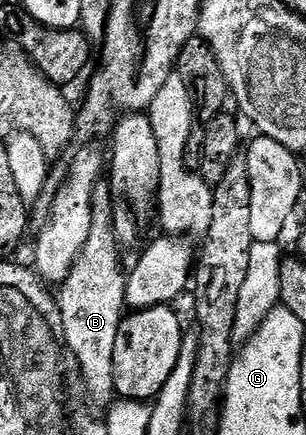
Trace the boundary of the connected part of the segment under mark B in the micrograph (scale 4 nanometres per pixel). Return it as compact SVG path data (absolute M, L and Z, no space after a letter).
M107 183L97 184L92 199L92 225L90 236L86 238L86 246L78 254L70 274L58 288L58 303L62 314L62 330L67 351L76 355L76 364L80 367L80 376L84 379L84 388L88 396L101 410L107 409L116 396L114 386L114 342L118 338L118 330L122 315L125 313L124 286L126 283L125 269L120 269L116 263L120 256L116 253L117 241L114 239L114 193Z

